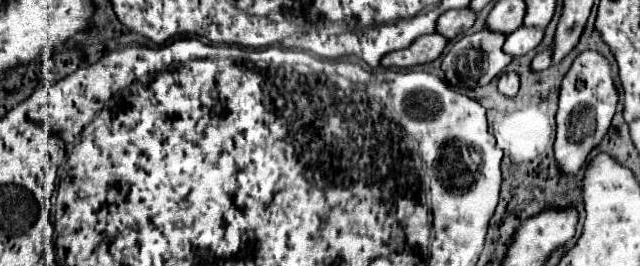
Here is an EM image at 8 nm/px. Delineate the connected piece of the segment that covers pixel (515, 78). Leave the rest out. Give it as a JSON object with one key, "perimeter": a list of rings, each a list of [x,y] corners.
{"perimeter":[[[505,71],[499,79],[499,91],[507,97],[515,97],[519,93],[519,75],[515,71]]]}

